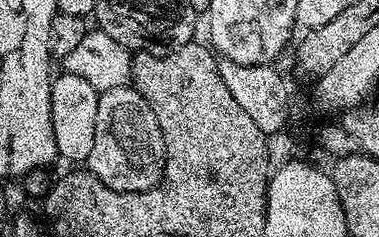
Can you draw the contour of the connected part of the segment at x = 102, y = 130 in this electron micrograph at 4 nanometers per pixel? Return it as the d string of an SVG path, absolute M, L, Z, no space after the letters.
M129 85L99 92L98 117L94 121L94 146L90 148L86 167L94 177L98 177L98 181L102 181L102 185L122 193L138 193L154 189L164 180L162 129L158 125L158 117L154 117L154 109L146 105L146 97L142 97L142 93L138 93L135 87Z

